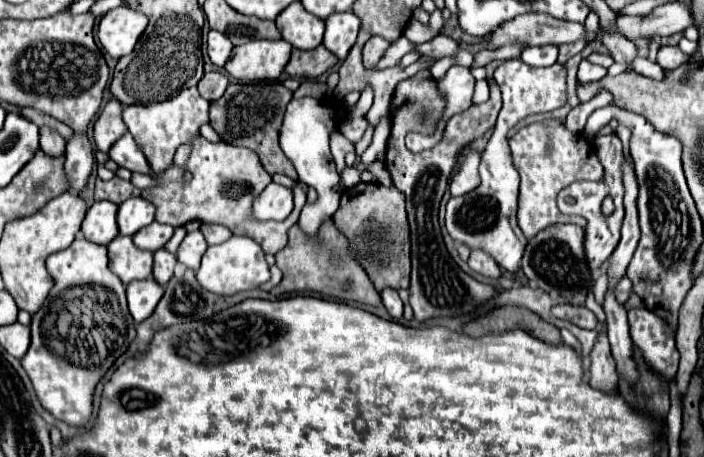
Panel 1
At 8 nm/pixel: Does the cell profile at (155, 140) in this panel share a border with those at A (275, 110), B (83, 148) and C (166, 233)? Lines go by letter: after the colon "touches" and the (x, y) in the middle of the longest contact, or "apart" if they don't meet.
A: touches (208, 113)
B: apart
C: apart

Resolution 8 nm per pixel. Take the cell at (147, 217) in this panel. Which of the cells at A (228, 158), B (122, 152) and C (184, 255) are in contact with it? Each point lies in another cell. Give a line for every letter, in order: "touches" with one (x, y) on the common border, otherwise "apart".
A: touches (151, 203)
B: apart
C: apart

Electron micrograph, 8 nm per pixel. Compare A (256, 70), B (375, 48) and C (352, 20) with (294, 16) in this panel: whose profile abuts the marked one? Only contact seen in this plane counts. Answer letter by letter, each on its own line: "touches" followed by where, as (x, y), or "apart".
A: touches (287, 42)
B: apart
C: touches (323, 32)

